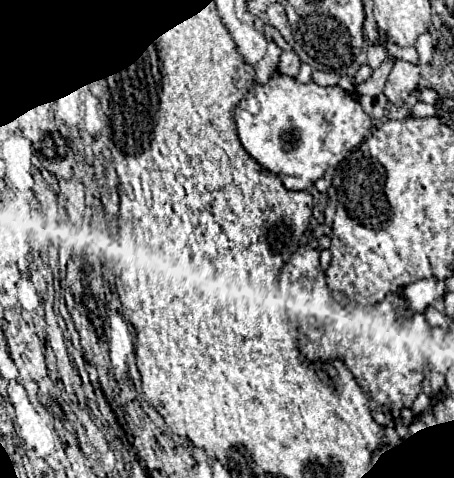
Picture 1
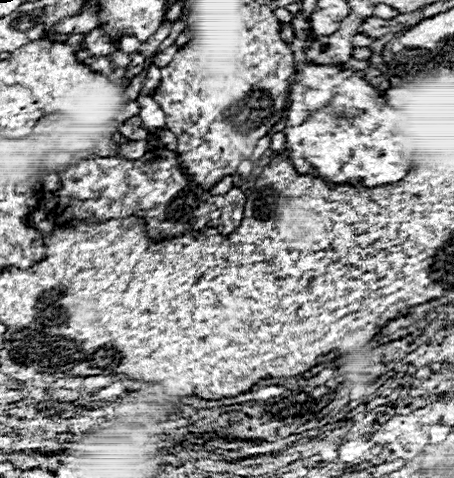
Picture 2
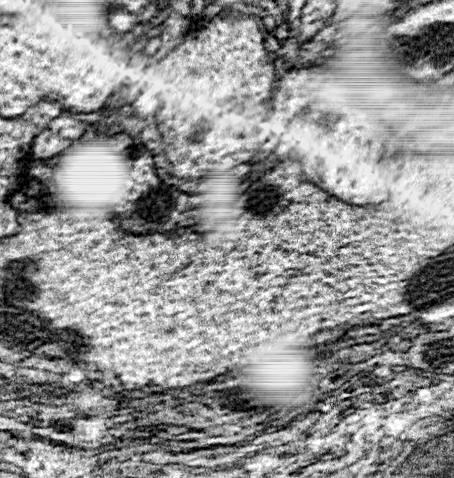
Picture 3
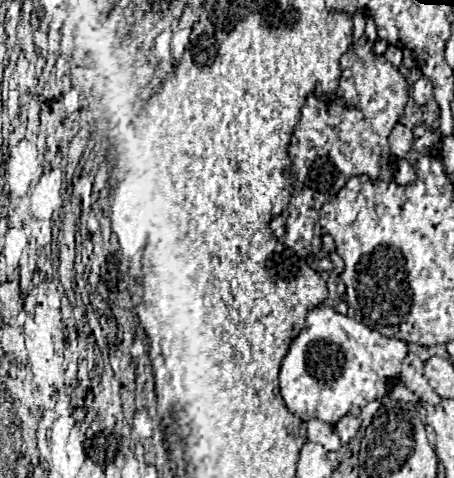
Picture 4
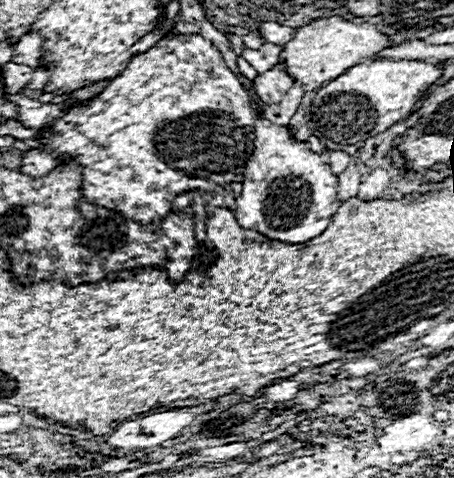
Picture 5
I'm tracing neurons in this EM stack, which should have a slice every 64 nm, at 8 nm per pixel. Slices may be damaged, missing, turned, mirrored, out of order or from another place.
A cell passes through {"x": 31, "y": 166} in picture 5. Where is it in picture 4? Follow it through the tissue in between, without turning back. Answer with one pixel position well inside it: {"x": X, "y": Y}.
{"x": 400, "y": 138}

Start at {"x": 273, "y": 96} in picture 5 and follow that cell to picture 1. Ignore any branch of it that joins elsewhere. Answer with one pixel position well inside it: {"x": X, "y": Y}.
{"x": 403, "y": 77}

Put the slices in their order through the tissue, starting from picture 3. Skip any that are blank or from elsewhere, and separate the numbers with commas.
3, 2, 1, 4, 5

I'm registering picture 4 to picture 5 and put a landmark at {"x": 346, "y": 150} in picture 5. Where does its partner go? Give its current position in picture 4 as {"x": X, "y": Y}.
{"x": 356, "y": 435}

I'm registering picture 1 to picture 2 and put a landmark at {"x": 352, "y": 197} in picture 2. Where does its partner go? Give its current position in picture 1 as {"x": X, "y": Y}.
{"x": 238, "y": 162}

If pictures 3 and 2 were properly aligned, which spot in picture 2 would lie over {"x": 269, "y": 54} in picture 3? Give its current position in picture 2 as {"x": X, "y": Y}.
{"x": 286, "y": 46}

